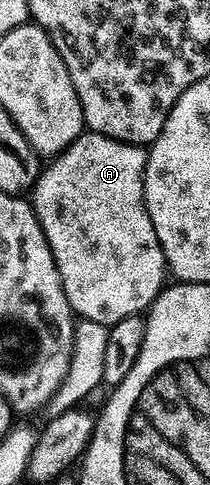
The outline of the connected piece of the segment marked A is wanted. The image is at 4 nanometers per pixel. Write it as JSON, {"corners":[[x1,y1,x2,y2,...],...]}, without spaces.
{"corners":[[85,132,76,138,65,150,51,159,52,162,43,167,40,176,36,180,34,189,30,194,30,201,33,210,36,211,36,218,40,222,42,232,48,241,50,252,54,256,54,264,58,268,60,283,64,289,64,295,72,308,73,315,79,316,86,322,97,322,103,326,113,326,118,320,122,320,131,314,140,314,147,311,152,305,157,294,165,289,164,274,166,278,166,263,164,253,158,244,158,236,154,232,154,224,148,215,148,209,144,203,144,165,148,159,145,147,133,146,130,142,119,142,113,138,107,138,105,134,94,134]]}

